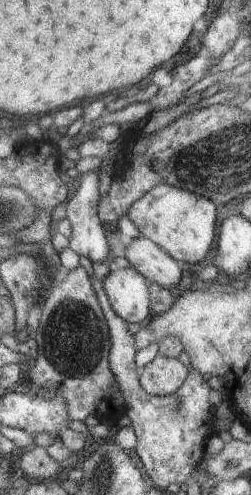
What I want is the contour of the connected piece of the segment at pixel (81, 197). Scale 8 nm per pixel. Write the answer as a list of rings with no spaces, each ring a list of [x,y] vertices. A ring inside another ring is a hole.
[[[97,171],[79,175],[79,185],[75,193],[71,193],[69,201],[65,203],[65,219],[71,225],[71,235],[69,235],[69,249],[73,249],[79,257],[87,257],[91,263],[107,263],[109,261],[109,245],[105,239],[105,229],[103,223],[99,221],[97,215],[97,205],[99,205],[101,195],[97,193]]]

